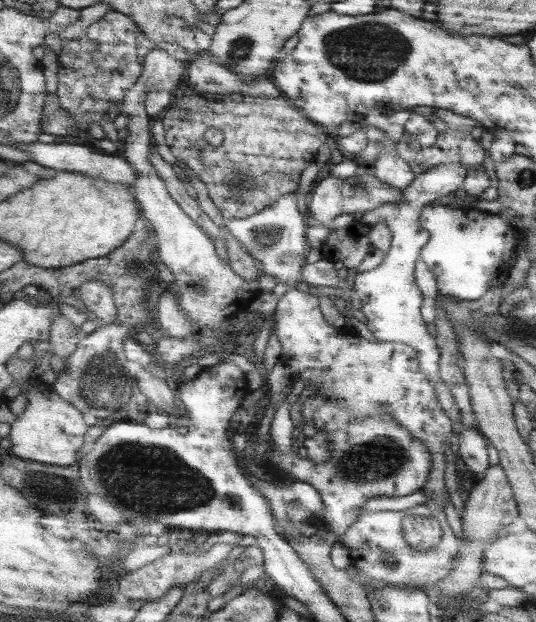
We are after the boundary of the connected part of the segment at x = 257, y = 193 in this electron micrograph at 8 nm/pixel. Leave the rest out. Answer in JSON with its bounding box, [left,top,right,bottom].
[162,94,328,219]

